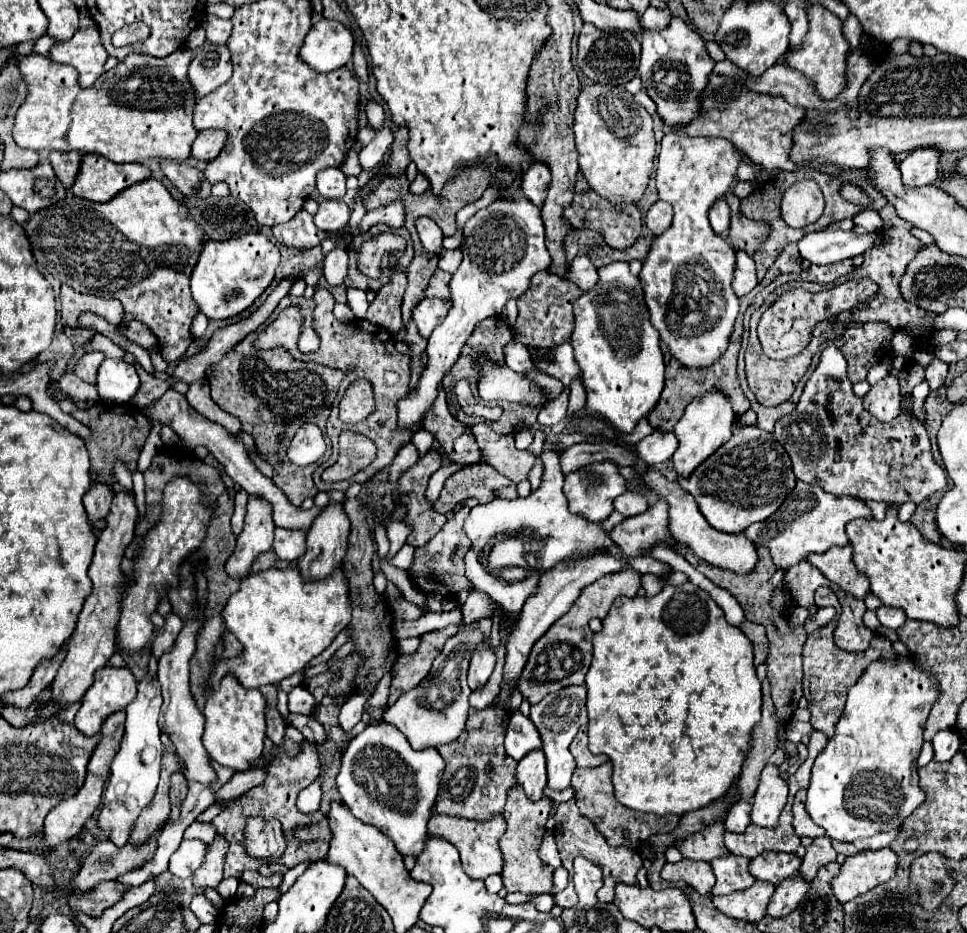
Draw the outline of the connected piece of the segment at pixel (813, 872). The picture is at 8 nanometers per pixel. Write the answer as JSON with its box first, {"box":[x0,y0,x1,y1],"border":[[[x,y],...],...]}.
{"box":[801,836,837,882],"border":[[[827,836],[823,838],[815,838],[813,844],[807,848],[807,854],[803,856],[803,864],[801,864],[801,876],[805,882],[813,882],[813,878],[817,876],[817,870],[827,866],[829,862],[833,862],[837,858],[837,852],[831,846],[831,840]]]}

